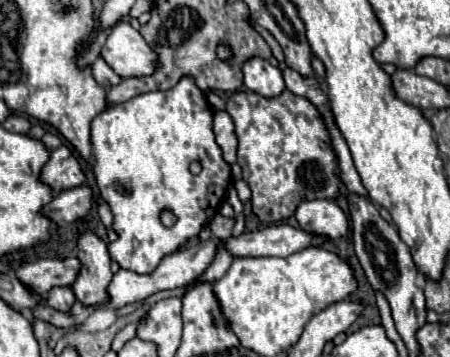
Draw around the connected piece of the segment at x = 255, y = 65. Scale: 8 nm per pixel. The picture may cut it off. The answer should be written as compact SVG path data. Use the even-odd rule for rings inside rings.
M251 57L245 61L243 85L263 97L277 97L285 89L283 73L263 57Z

